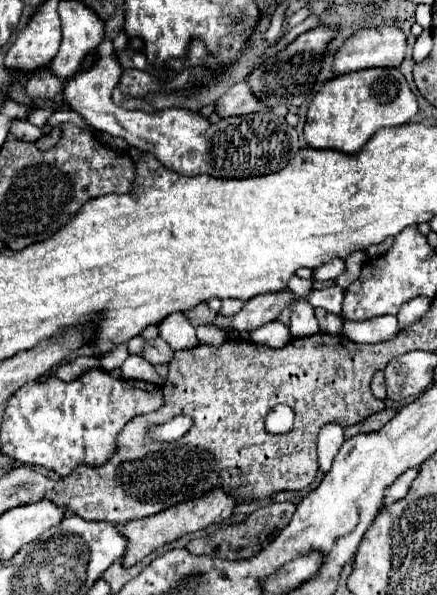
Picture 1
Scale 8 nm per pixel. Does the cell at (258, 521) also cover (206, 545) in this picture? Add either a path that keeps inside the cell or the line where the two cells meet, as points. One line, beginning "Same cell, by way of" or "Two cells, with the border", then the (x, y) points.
Same cell, by way of (246, 541), (232, 538)

